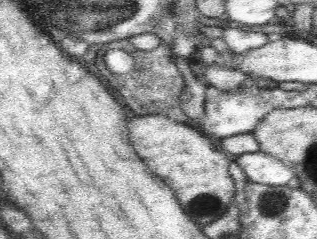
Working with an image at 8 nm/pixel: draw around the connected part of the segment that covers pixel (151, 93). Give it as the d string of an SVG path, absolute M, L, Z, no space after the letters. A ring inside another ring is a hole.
M127 39L119 40L119 42L111 42L111 44L105 44L101 46L101 50L97 52L97 60L95 60L95 66L97 70L101 72L101 76L107 78L109 86L113 86L121 98L125 100L125 104L135 112L136 116L163 114L163 116L173 118L177 122L183 124L189 124L191 120L181 109L181 103L179 103L179 96L183 90L183 77L177 66L172 63L173 56L167 57L165 50L161 50L159 54L155 52L143 52L133 48L133 45L129 44ZM113 48L123 48L125 52L128 52L135 59L135 64L129 72L125 74L113 74L104 63L105 54L107 50L113 50Z

